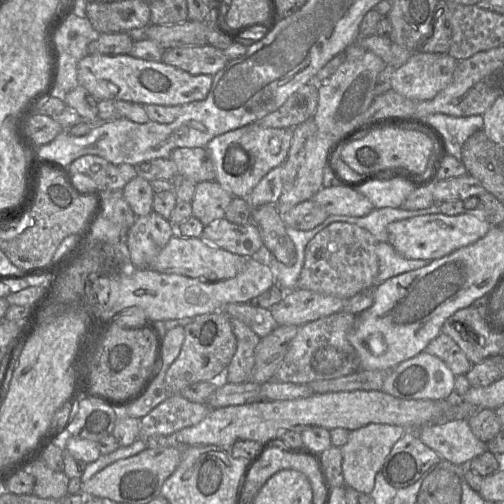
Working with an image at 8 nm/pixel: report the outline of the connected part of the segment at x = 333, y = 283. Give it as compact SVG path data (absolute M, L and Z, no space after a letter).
M335 222L317 233L305 248L305 258L297 289L349 300L357 293L374 288L378 275L377 240L366 229Z

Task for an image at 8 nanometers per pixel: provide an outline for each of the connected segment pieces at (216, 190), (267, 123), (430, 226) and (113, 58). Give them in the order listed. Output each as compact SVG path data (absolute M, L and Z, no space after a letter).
M203 181L196 184L191 201L192 216L204 226L223 218L233 196L217 181Z
M306 84L294 92L276 111L254 122L266 128L294 128L312 119L319 99L319 86Z
M466 211L455 216L442 213L416 216L390 223L388 243L404 258L432 261L474 243L496 228L498 222Z
M87 54L77 66L78 84L99 100L122 100L142 105L175 106L204 100L213 82L213 76L193 75L163 61L148 61L130 54Z

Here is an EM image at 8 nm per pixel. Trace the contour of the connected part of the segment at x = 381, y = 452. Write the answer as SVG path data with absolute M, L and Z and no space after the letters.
M370 423L350 431L347 443L340 447L344 485L370 494L374 488L376 474L381 471L392 447L405 432L406 428L402 426L379 423Z

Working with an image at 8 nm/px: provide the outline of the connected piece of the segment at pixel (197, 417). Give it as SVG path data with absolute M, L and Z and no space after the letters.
M179 394L170 395L139 419L139 439L152 435L171 436L202 421L210 409L207 404L190 402Z

